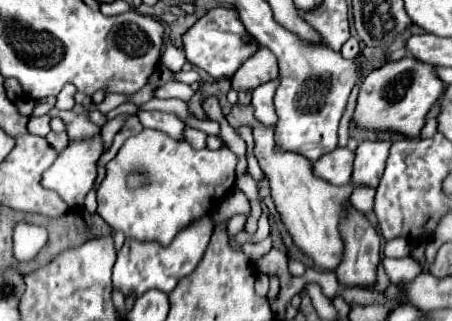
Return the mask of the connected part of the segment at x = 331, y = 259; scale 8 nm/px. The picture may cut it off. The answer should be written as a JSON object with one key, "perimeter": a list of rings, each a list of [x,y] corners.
{"perimeter":[[[235,104],[231,112],[227,114],[227,122],[237,130],[241,126],[251,128],[253,138],[255,138],[255,156],[259,160],[261,170],[269,178],[269,188],[273,202],[281,214],[281,220],[285,222],[289,234],[293,236],[293,242],[319,266],[327,270],[335,270],[337,264],[341,262],[343,256],[343,242],[337,230],[341,212],[343,212],[343,202],[349,200],[351,196],[351,186],[333,186],[325,182],[323,178],[317,178],[313,174],[313,162],[305,156],[293,154],[289,150],[277,150],[275,142],[275,126],[265,126],[261,124],[255,114],[251,104]]]}

